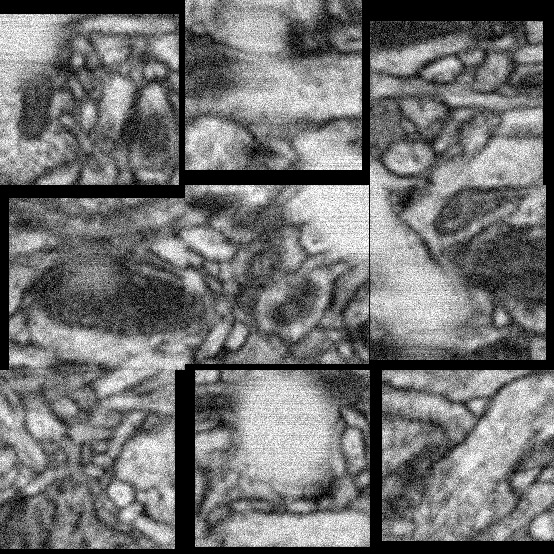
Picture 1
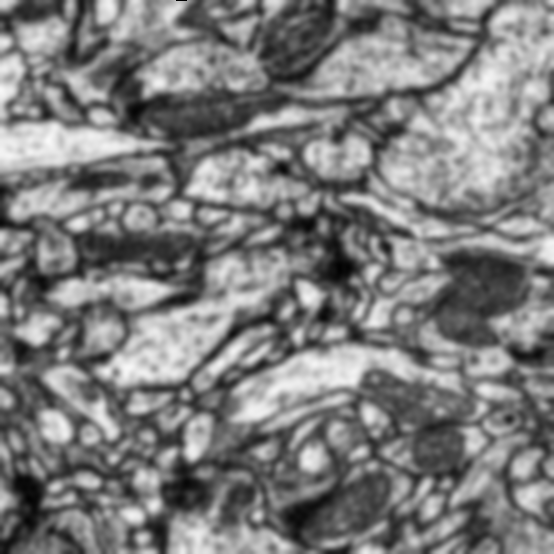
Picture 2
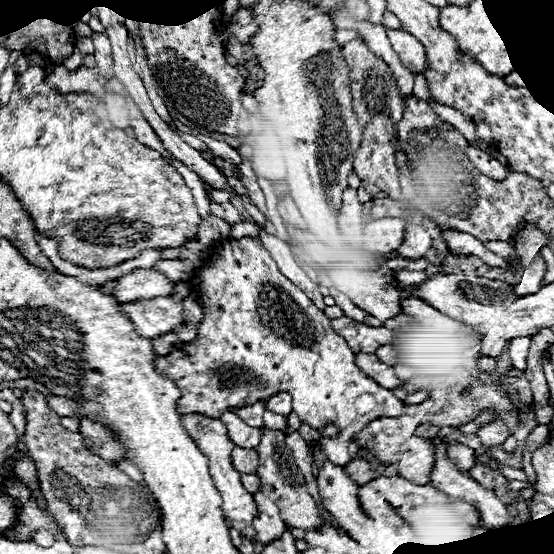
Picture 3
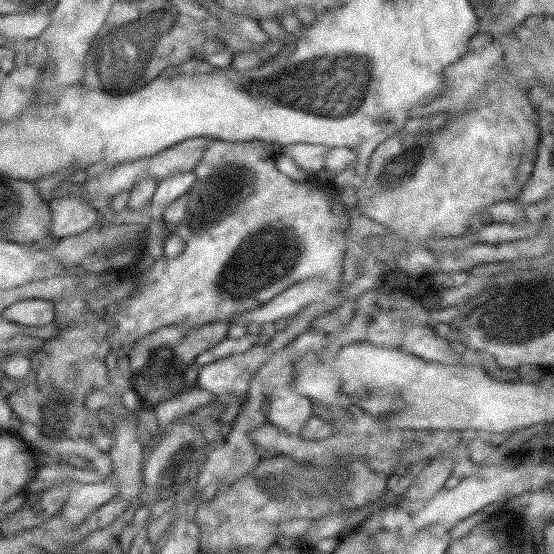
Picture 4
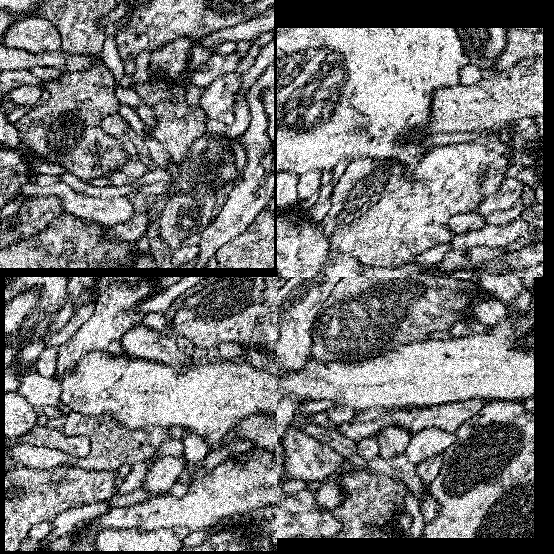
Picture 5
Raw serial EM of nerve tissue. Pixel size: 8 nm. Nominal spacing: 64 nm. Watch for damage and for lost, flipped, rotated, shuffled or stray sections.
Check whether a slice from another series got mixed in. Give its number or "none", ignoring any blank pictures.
none

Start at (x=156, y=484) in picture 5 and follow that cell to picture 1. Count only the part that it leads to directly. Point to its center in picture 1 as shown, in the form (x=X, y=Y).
(x=241, y=331)

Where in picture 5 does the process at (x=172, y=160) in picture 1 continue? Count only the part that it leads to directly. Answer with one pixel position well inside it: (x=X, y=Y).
(x=260, y=249)

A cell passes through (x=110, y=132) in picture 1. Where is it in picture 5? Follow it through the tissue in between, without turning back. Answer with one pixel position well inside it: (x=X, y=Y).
(x=16, y=418)

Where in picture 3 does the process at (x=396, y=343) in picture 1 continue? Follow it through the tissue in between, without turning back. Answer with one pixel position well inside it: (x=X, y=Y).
(x=241, y=506)

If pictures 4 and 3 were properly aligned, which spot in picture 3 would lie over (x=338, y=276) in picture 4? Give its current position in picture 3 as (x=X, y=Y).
(x=264, y=237)

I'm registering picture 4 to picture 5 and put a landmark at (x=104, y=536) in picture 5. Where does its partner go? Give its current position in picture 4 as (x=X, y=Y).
(x=375, y=538)

